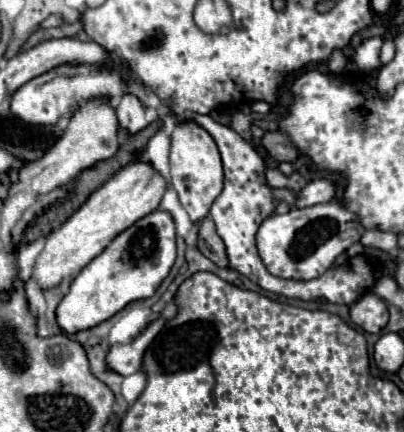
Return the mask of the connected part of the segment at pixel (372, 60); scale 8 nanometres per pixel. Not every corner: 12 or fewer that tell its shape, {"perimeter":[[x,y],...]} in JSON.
{"perimeter":[[381,37],[365,39],[353,61],[363,71],[381,67]]}

